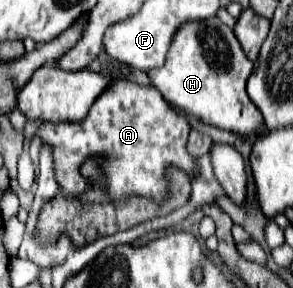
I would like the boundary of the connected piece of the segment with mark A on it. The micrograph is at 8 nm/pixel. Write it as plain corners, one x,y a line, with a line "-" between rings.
116,79
108,85
108,89
96,99
92,105
90,113
78,121
78,123
42,123
36,131
36,135
42,139
42,143
52,147
52,157
54,157
54,173
56,173
56,183
60,191
66,195
82,195
88,189
92,189
92,181
80,177
78,163
84,163
88,157
102,157
104,161
100,163
100,173
104,175
104,187
110,197
110,201
122,201
132,195
142,195
150,198
156,203
164,203
168,197
168,181
166,173
170,167
176,167
184,171
186,175
198,173
196,159
190,157
186,143
188,143
188,133
190,133
190,123
186,115
176,113
154,87
142,87
126,79

